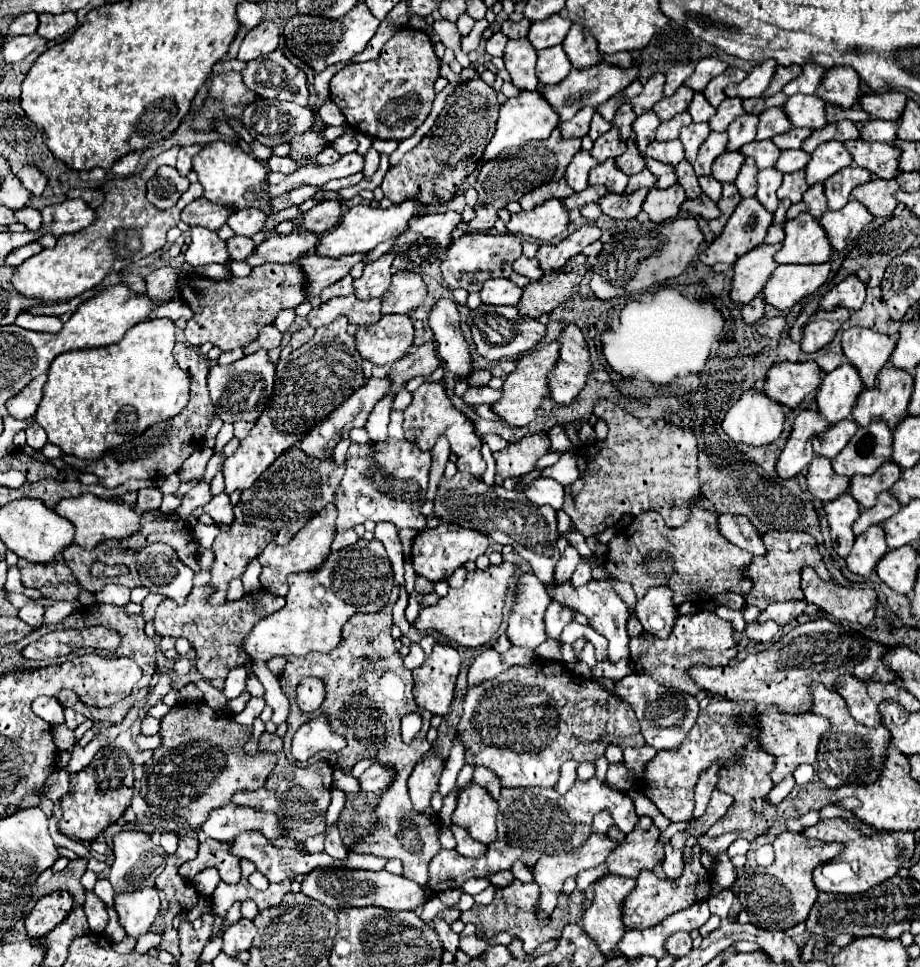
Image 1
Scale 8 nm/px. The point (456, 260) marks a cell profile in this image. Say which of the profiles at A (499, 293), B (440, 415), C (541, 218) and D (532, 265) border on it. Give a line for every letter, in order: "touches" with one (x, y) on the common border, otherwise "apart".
A: touches (491, 278)
B: apart
C: touches (516, 234)
D: touches (514, 261)

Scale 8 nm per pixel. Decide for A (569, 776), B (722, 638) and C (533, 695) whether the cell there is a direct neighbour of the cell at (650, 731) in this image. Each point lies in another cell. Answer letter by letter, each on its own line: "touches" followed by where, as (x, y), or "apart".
A: apart
B: touches (664, 685)
C: touches (634, 714)

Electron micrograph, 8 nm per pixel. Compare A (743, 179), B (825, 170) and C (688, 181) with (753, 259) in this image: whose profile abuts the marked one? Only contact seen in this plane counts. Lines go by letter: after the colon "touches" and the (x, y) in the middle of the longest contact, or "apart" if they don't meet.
A: apart
B: apart
C: apart

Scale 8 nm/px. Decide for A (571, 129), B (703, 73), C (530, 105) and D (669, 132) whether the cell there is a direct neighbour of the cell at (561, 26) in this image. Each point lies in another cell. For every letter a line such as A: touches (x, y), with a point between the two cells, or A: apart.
A: apart
B: apart
C: apart
D: apart

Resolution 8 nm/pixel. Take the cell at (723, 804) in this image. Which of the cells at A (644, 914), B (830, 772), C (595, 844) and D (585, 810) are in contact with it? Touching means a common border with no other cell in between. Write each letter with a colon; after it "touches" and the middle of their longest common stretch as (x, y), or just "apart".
A: apart
B: apart
C: apart
D: apart

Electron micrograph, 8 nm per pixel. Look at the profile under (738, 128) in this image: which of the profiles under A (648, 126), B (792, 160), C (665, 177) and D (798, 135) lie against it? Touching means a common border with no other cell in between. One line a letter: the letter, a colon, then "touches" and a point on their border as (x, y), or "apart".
A: apart
B: apart
C: apart
D: apart

